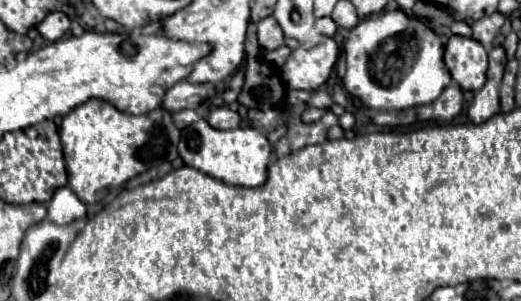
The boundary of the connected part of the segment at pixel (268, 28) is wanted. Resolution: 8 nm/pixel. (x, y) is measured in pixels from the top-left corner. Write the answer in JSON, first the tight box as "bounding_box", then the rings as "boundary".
{"bounding_box":[258,18,282,50],"boundary":[[[264,18],[258,24],[258,42],[262,50],[272,50],[272,48],[282,46],[282,30],[272,18]]]}

